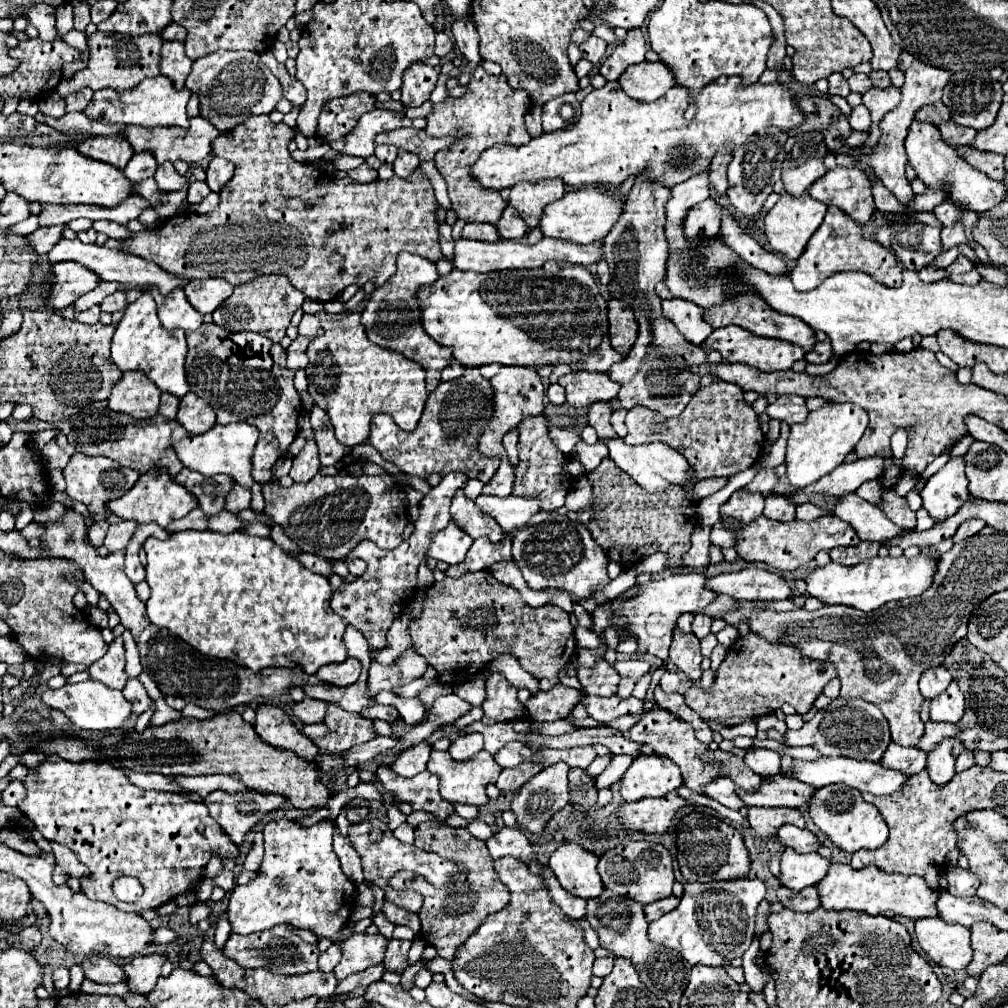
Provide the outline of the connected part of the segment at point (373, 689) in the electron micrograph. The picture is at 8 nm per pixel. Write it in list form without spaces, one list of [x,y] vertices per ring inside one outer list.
[[[412,648],[400,654],[396,664],[381,665],[372,659],[368,668],[366,690],[370,692],[370,698],[374,698],[382,690],[392,690],[394,686],[402,686],[412,682],[414,678],[420,678],[426,672],[426,668],[426,660]]]

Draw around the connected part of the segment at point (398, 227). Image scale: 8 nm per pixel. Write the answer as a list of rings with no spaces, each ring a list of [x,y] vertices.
[[[266,114],[252,116],[228,136],[218,136],[212,144],[214,154],[234,162],[235,166],[234,176],[228,182],[228,188],[232,188],[228,194],[234,194],[236,212],[226,212],[224,208],[208,214],[182,210],[154,230],[142,230],[120,240],[122,252],[154,260],[154,264],[166,268],[166,272],[174,272],[174,276],[190,276],[190,280],[216,276],[234,286],[262,274],[284,274],[290,278],[294,288],[304,292],[306,298],[320,302],[338,298],[338,292],[350,284],[364,286],[368,280],[374,280],[376,286],[384,284],[396,272],[396,256],[402,250],[424,256],[432,262],[442,256],[438,244],[438,222],[434,216],[438,204],[430,180],[420,170],[416,170],[410,178],[394,176],[386,182],[374,180],[370,184],[358,184],[350,178],[338,180],[316,170],[312,164],[295,161],[288,149],[292,136],[292,128],[284,122],[274,124]]]

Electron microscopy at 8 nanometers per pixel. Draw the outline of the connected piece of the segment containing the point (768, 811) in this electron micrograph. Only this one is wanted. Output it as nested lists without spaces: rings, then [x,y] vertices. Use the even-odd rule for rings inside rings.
[[[748,808],[748,822],[762,840],[772,840],[784,824],[804,828],[804,818],[796,808]]]

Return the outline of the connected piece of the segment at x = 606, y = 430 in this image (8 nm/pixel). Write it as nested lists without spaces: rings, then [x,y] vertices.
[[[598,402],[588,408],[588,424],[596,428],[600,438],[616,438],[616,432],[610,424],[612,412],[612,402]]]

